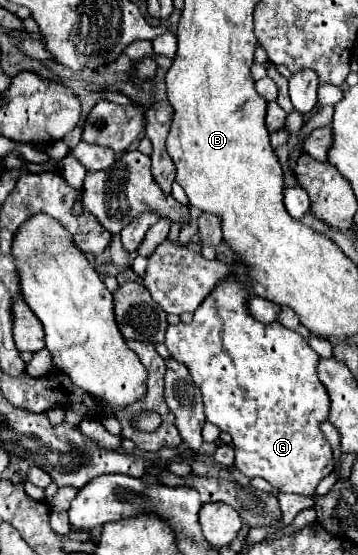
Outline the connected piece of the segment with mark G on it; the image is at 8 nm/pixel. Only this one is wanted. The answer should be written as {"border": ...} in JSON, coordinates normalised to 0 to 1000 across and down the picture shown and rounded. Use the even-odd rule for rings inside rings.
{"border":[[[656,488],[556,550],[534,582],[469,587],[458,620],[478,643],[528,665],[534,683],[561,701],[578,759],[651,787],[656,841],[690,863],[729,859],[751,867],[779,888],[874,892],[891,867],[936,845],[925,802],[891,769],[919,748],[919,708],[880,672],[880,632],[835,600],[779,582],[735,586],[696,568],[690,514],[690,499]]]}

